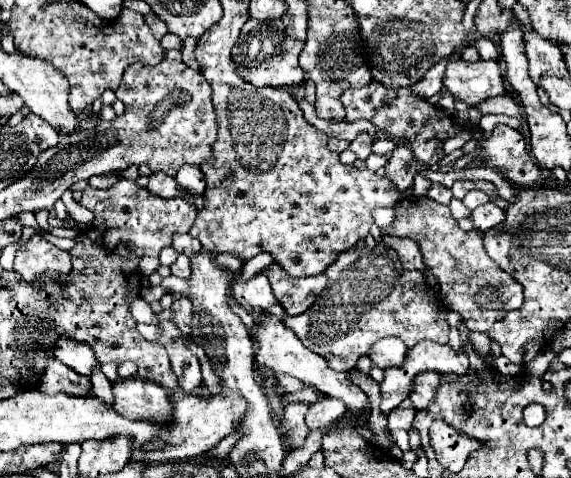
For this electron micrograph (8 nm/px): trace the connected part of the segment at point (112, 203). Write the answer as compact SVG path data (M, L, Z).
M119 180L115 186L107 190L97 190L87 186L83 190L83 196L79 200L81 206L91 210L95 214L91 228L87 224L75 226L79 230L75 238L75 246L71 252L79 256L79 260L95 260L95 268L103 268L103 276L99 276L99 284L107 284L111 292L103 296L103 304L107 304L107 316L111 320L103 320L99 324L99 336L107 340L107 344L115 344L115 348L121 348L131 352L131 361L139 366L137 376L143 380L151 380L157 384L163 384L163 388L175 392L177 380L169 364L169 356L165 348L159 344L151 344L139 336L135 330L135 320L129 312L129 306L135 298L141 296L141 274L139 274L139 260L141 256L159 256L159 252L171 244L171 236L189 232L191 224L197 218L195 204L189 204L185 198L177 196L171 200L151 196L145 188L139 188L137 182L131 180Z

